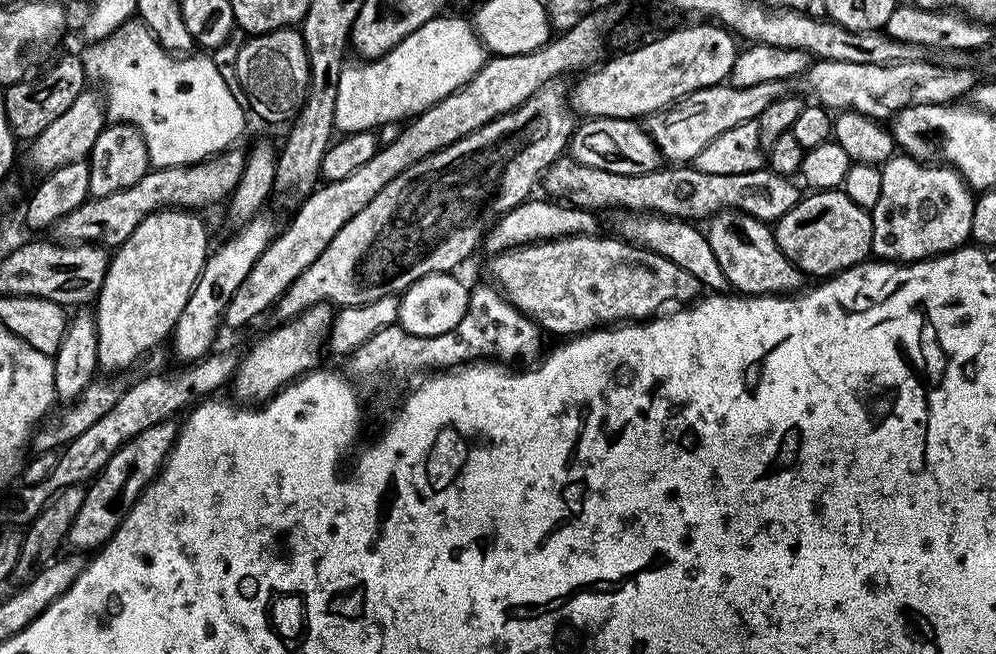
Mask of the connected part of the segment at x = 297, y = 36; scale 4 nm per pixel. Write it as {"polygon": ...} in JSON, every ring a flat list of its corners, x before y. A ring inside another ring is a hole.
{"polygon":[[279,28,261,36,248,36,245,41,236,52,235,83,246,101,247,111,268,124,291,121,304,104,311,78,301,29]]}

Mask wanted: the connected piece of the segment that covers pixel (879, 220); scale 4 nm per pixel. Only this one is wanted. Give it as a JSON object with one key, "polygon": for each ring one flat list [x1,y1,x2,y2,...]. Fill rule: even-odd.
{"polygon":[[893,154,880,168,882,192,872,213,872,256,897,264,933,260,969,243,974,222,973,189,955,168]]}

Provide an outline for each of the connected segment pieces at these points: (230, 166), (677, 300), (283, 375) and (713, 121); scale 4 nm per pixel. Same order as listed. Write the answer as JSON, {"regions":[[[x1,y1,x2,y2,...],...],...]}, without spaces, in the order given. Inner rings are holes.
{"regions":[[[236,151,221,152,201,160,199,164,186,164,183,168,152,168,145,176,138,178,134,186,126,186,126,190,118,190,118,194,93,196,85,200,82,206,78,206,78,210,70,210,70,214,63,216,54,225,55,239,66,244,98,244,105,249,115,250,122,242,126,242,126,238,130,238,130,234,134,234,134,230,138,230,141,222,152,212,163,212,165,208,201,210,207,204,216,204,219,200,220,203,227,201,235,190,236,183,242,178,244,169,245,153]],[[600,235,564,236,561,240,543,240,541,244,525,244,523,248,495,253,491,257,491,279,521,314,529,316,545,333,560,336,556,338,571,338,625,322,643,322,661,315,669,306,687,305,701,295,700,280,682,270,682,266,670,262,670,258,662,258,662,254,629,244,615,235]],[[325,302,315,304,305,310,301,316,281,323,280,328,268,332,236,365,236,375,230,381,230,389,237,401,263,402,276,395,281,388,299,380,305,372,311,372,320,360,320,348,325,347,328,329,332,326,333,305]],[[787,80,761,82,756,86,735,88,729,82,715,84,689,96,683,96,675,104,669,104,663,112,653,112,646,120,646,131,656,144,661,157,668,162,692,162,705,150,706,146,720,134,740,123,759,120,762,110,770,102,789,95]]]}

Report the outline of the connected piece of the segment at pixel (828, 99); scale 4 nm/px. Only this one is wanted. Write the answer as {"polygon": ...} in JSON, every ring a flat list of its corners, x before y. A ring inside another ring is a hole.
{"polygon":[[925,58,914,62,874,65,866,62,834,62,833,60,816,60,812,62,802,76,802,81,819,103,829,110,851,110,874,120,887,121,903,108,915,104,950,104,961,99,960,95,971,93,978,83,978,77,968,68,947,68,944,64,931,64]]}

